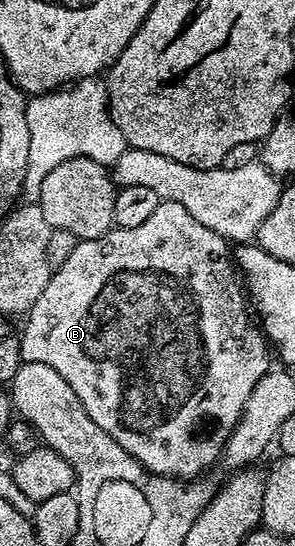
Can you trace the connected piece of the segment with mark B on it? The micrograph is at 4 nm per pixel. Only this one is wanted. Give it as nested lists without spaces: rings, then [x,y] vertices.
[[[160,201],[157,212],[153,212],[153,216],[145,220],[145,224],[137,224],[137,228],[112,228],[99,238],[76,241],[69,260],[65,260],[61,268],[53,271],[49,284],[45,284],[45,292],[37,296],[37,304],[33,304],[33,308],[27,311],[27,323],[24,324],[23,334],[20,333],[18,339],[24,362],[50,362],[53,368],[57,368],[57,372],[65,376],[69,385],[75,387],[77,396],[81,404],[85,404],[85,412],[89,412],[93,424],[113,436],[113,440],[117,440],[117,444],[121,444],[121,448],[125,448],[125,452],[136,458],[150,474],[195,480],[206,475],[203,473],[214,462],[218,463],[222,459],[223,449],[227,447],[229,436],[238,424],[257,380],[261,380],[261,376],[268,372],[269,342],[264,331],[255,322],[251,323],[251,316],[253,318],[236,263],[233,261],[233,250],[227,239],[217,236],[217,232],[212,232],[195,217],[189,216],[189,211],[181,208],[181,204]]]

